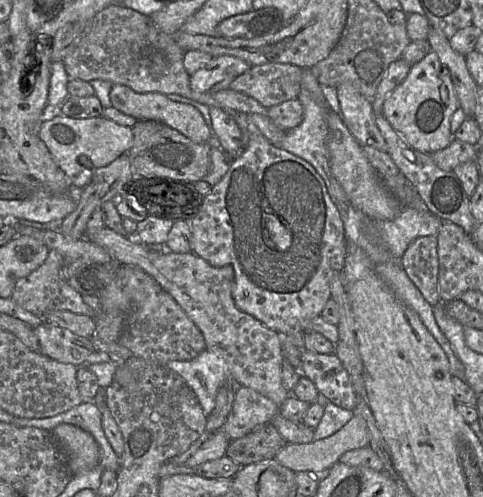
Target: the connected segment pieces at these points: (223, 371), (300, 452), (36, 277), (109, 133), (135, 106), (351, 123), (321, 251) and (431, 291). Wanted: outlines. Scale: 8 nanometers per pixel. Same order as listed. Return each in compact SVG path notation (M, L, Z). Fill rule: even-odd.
M207 350L190 361L170 361L166 367L184 379L196 395L205 417L216 405L218 390L233 382L226 362Z
M355 412L333 435L310 443L287 443L274 459L293 472L330 470L345 452L365 447L368 443L366 420Z
M49 250L44 263L28 276L19 279L14 287L11 299L38 317L54 310L68 310L95 318L95 312L82 299L82 295L73 289L63 278L61 268L62 256L55 250Z
M46 106L38 135L49 149L55 162L65 173L72 187L83 189L92 179L95 171L127 153L132 146L132 128L119 125L105 117L75 119L57 112L48 112Z
M113 84L109 93L112 106L120 112L136 118L138 121L156 121L177 130L195 143L206 144L211 136L200 111L192 105L170 100L159 92L138 93L121 84Z
M349 82L336 87L342 120L361 146L386 151L386 142L374 119L371 102Z
M257 130L257 132L251 132L248 145L246 147L242 148L242 150L239 152L238 156L233 158L230 161L229 168L228 168L227 172L224 174L224 176L221 178L221 180L217 184L212 186L210 192L204 196L201 206L199 207L196 214L190 219L189 224L190 224L190 230L191 230L191 239L190 239L191 252L194 253L195 255L201 257L202 259L204 259L205 261L207 261L210 265L212 265L214 267L231 266L233 268L234 279L233 279L233 283L232 283L232 296L233 296L233 299L235 301L236 306L241 311L251 315L251 316L255 317L256 319L258 319L259 321L261 321L266 327L278 332L283 337L283 339L293 340L293 343L299 348L299 350L301 352L301 361L302 361L301 373L302 373L302 375L306 376L315 385L319 394L324 396L326 399L328 399L328 401L332 402L336 406L339 406L343 409L347 409L347 410L351 410L351 411L354 410L356 405L357 405L357 394L354 391L350 376L349 376L348 372L346 371L346 369L344 368L344 366L342 365L341 361L333 353L332 354L320 354L320 353L316 353L314 351L307 349L305 347L304 341L303 341L303 336L304 336L304 332L302 330L303 323L305 323L306 321L321 314L321 311L322 311L325 303L327 302L327 300L330 299L331 280L337 273L340 273L340 271L342 270L342 268L344 266L345 256L346 256L346 238L345 238L345 234L344 234L343 222L341 220L341 217L340 217L340 214L338 212L336 205L333 203L333 201L331 200L331 198L327 192L327 189L326 189L326 186L325 186L323 179L318 174L318 172L315 170L315 168L310 163L305 161L304 159L300 158L300 157L298 157L298 156L296 156L296 155L294 155L294 154L292 154L292 153L290 153L284 149L280 149L280 148L274 146L258 130Z
M436 235L418 237L409 244L399 259L410 280L432 306L441 302L437 247Z

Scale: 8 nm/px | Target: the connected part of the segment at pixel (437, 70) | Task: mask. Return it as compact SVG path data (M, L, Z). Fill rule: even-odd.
M430 50L422 60L411 66L405 79L387 95L383 103L382 115L410 146L416 150L431 154L446 148L453 140L450 121L458 107L458 99L450 73L440 62L438 55L433 50Z

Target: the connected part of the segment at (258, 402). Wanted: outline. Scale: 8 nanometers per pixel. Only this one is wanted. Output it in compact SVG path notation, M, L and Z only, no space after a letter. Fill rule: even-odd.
M238 387L232 409L221 428L232 441L250 433L256 427L270 423L278 414L273 401L248 387Z

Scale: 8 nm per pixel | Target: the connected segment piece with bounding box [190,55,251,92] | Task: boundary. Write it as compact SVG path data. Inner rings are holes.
M230 55L217 56L190 75L190 86L194 91L207 92L226 77L238 77L250 68L251 65L240 58Z

